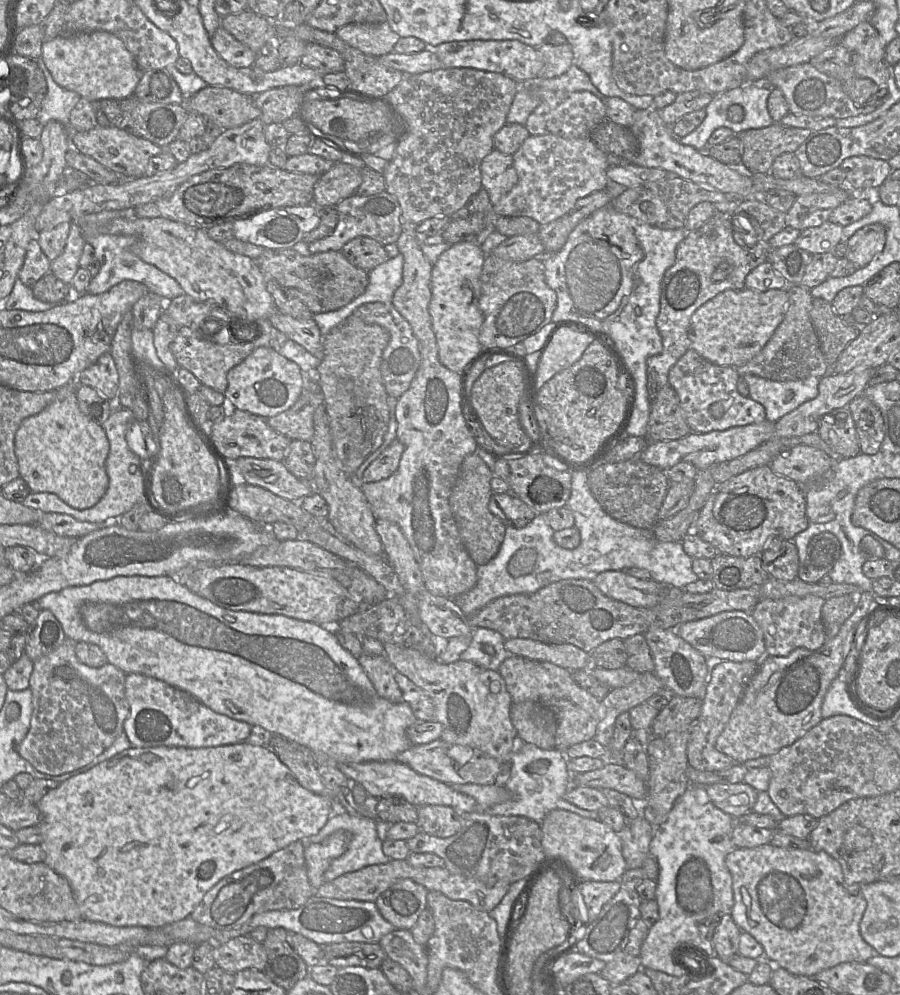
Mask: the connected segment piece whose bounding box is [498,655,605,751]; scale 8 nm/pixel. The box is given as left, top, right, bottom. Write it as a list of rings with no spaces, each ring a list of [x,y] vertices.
[[[516,655],[506,658],[498,671],[505,681],[513,703],[532,700],[553,711],[557,720],[555,749],[565,751],[574,744],[594,738],[597,726],[605,714],[602,700],[580,687],[574,681],[571,671],[550,662],[530,660]]]

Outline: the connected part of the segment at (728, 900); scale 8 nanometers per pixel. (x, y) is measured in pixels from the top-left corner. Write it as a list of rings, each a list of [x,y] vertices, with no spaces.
[[[690,784],[676,800],[664,822],[655,827],[650,855],[657,860],[660,867],[655,893],[659,919],[650,926],[641,946],[641,969],[653,969],[675,977],[688,973],[699,974],[690,971],[681,963],[683,954],[691,951],[697,959],[702,959],[705,955],[715,958],[717,955],[713,947],[714,930],[723,915],[731,914],[734,905],[732,875],[725,858],[736,848],[732,838],[735,820],[711,802],[704,786]]]

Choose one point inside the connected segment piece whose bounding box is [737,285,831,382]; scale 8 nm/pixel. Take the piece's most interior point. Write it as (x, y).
(793, 352)

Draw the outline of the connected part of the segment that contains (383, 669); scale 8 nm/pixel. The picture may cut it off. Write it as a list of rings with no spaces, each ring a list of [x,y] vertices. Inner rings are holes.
[[[363,653],[358,658],[377,693],[391,701],[403,701],[403,695],[394,677],[394,667],[386,655],[369,655]]]

